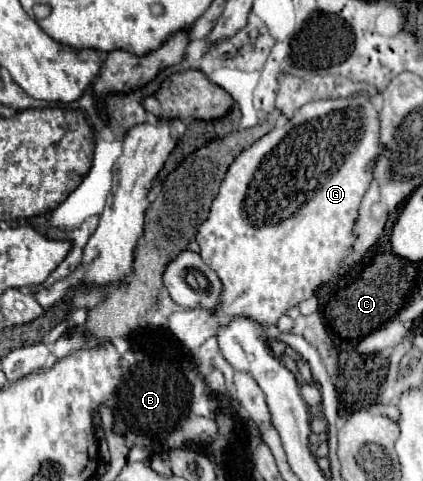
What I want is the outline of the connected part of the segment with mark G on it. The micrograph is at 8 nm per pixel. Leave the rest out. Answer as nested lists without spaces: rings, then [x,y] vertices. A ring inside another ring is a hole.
[[[366,91],[346,99],[310,101],[282,127],[260,137],[232,161],[212,201],[208,219],[196,233],[200,257],[222,281],[216,311],[186,309],[168,319],[170,333],[182,341],[186,349],[198,349],[236,317],[248,317],[262,329],[268,329],[276,325],[290,307],[310,299],[320,285],[342,271],[356,239],[354,225],[362,197],[374,179],[378,157],[386,151],[386,145],[378,139],[378,129],[378,109]]]

